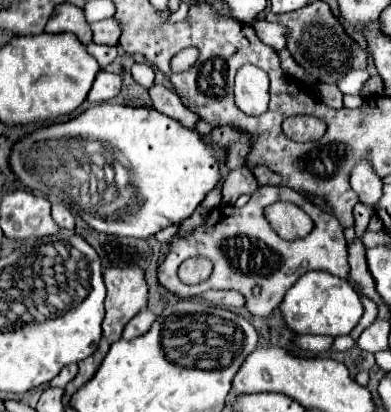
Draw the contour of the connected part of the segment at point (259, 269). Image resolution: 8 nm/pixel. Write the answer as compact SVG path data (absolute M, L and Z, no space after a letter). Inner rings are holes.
M282 185L260 187L256 193L252 193L250 201L244 207L218 205L190 235L174 235L168 247L170 251L158 267L158 281L166 291L174 293L176 297L188 299L210 289L234 289L246 297L246 309L256 317L268 317L280 305L286 291L306 271L322 269L348 279L346 241L342 225L338 225L338 221L334 221L334 217L330 217L326 211L312 205L306 197ZM276 201L292 201L294 205L302 207L314 221L314 231L296 241L280 239L264 217L264 209ZM190 257L206 257L214 265L212 275L200 285L186 285L178 279L180 263Z

